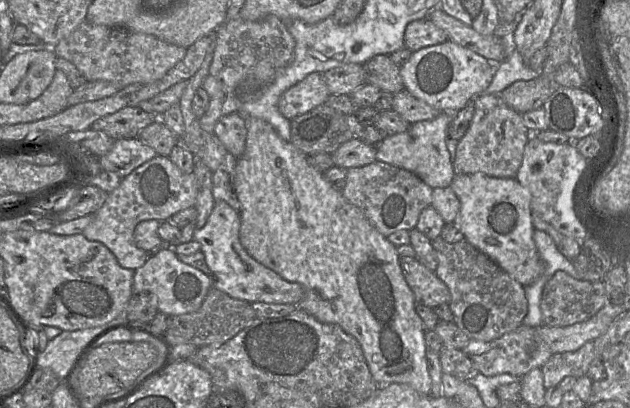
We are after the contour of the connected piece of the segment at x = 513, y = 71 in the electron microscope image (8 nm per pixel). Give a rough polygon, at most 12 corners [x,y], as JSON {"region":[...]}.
{"region":[[515,48],[496,64],[483,94],[500,94],[515,81],[531,80],[542,69],[527,67]]}

